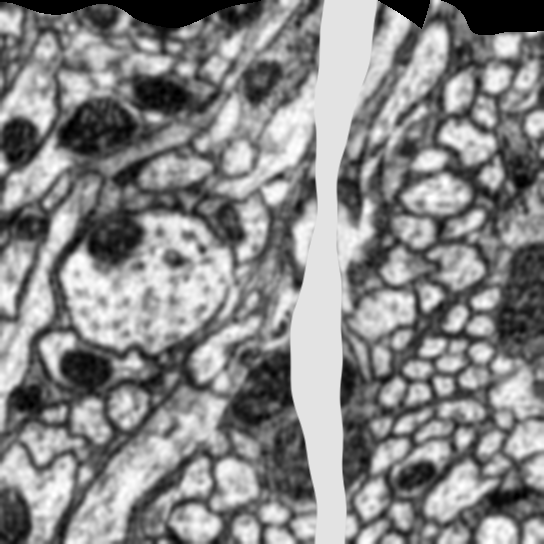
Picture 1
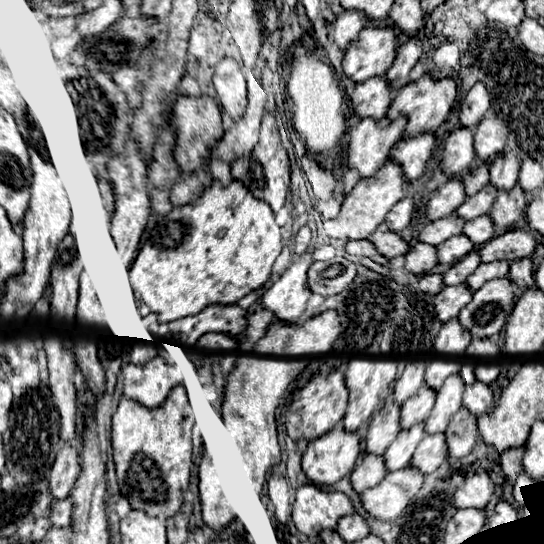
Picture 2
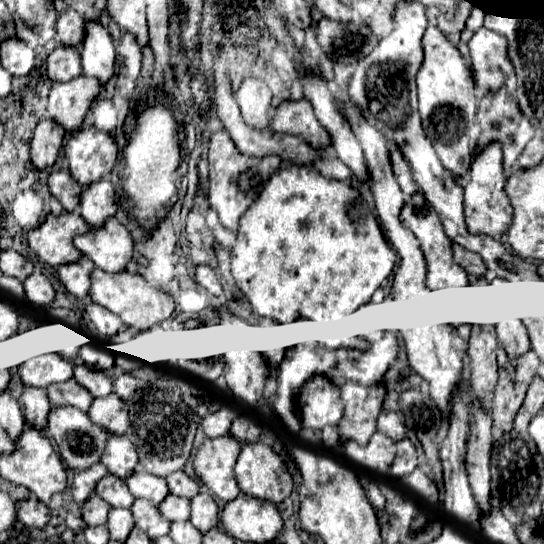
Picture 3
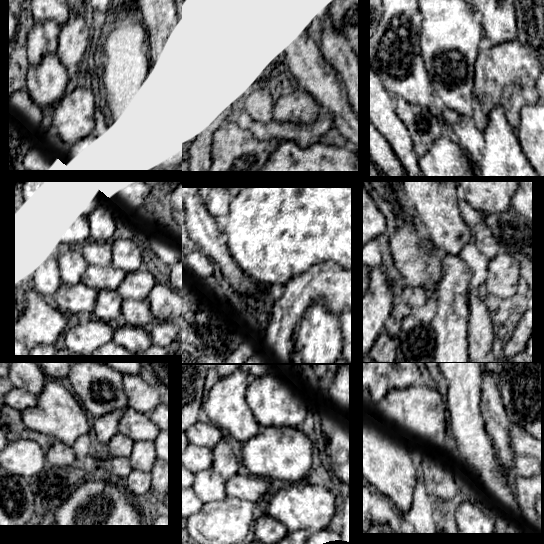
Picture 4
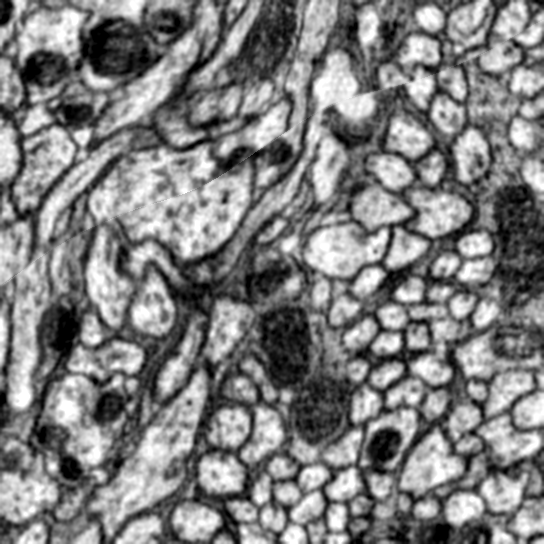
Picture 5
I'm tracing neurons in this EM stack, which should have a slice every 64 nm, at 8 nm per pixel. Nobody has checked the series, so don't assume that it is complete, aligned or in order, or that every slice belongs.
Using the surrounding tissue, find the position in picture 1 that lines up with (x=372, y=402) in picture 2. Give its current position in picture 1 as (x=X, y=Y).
(x=233, y=501)

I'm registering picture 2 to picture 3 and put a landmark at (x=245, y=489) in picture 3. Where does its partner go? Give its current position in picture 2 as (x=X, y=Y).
(x=332, y=421)

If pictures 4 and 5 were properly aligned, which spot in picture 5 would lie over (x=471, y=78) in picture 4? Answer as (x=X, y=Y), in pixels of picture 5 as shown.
(x=25, y=81)

